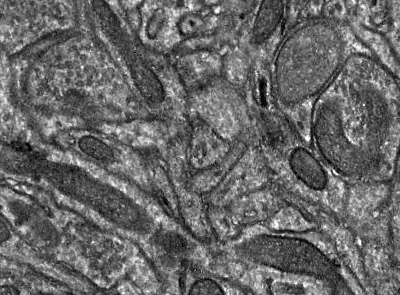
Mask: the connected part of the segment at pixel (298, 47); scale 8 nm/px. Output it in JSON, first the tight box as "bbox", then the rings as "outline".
{"bbox":[268,16,375,146],"outline":[[[319,16],[299,20],[279,43],[268,65],[272,96],[277,109],[292,125],[300,140],[311,146],[311,116],[314,103],[353,54],[375,59],[374,52],[353,32],[347,21]]]}

